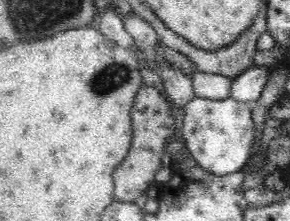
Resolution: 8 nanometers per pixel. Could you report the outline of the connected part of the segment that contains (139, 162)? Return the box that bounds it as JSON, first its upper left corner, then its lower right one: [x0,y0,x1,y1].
[113,85,176,202]

